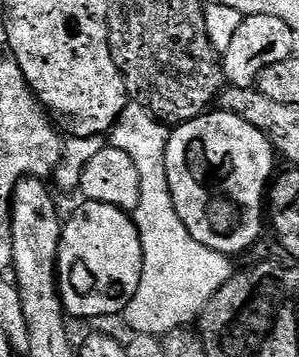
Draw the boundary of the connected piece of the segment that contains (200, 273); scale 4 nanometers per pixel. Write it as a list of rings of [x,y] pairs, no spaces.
[[[130,101],[123,109],[122,115],[116,121],[110,131],[111,146],[118,150],[126,151],[138,168],[139,182],[142,192],[139,195],[138,207],[132,211],[132,218],[136,224],[137,231],[141,237],[143,247],[143,271],[141,283],[132,301],[125,308],[122,319],[135,334],[150,334],[152,336],[163,336],[171,330],[178,329],[193,321],[215,298],[215,293],[225,285],[234,272],[233,261],[227,254],[214,251],[198,242],[186,225],[178,217],[177,209],[174,207],[173,197],[169,193],[169,179],[166,175],[165,151],[168,146],[169,128],[153,116],[152,113],[142,107],[141,104]]]

